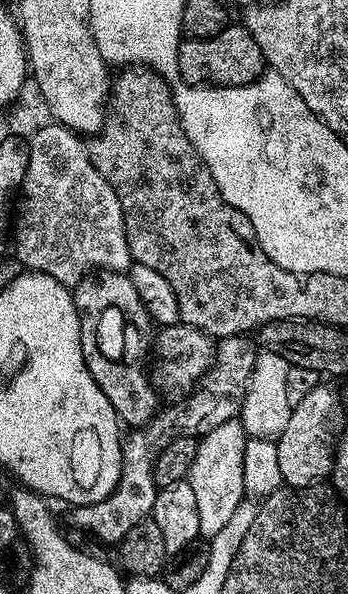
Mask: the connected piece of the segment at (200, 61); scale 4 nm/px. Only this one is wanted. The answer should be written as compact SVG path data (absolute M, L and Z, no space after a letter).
M229 25L208 39L184 38L179 44L179 79L192 85L211 84L217 87L243 87L258 79L265 70L261 45L253 41L249 29Z

